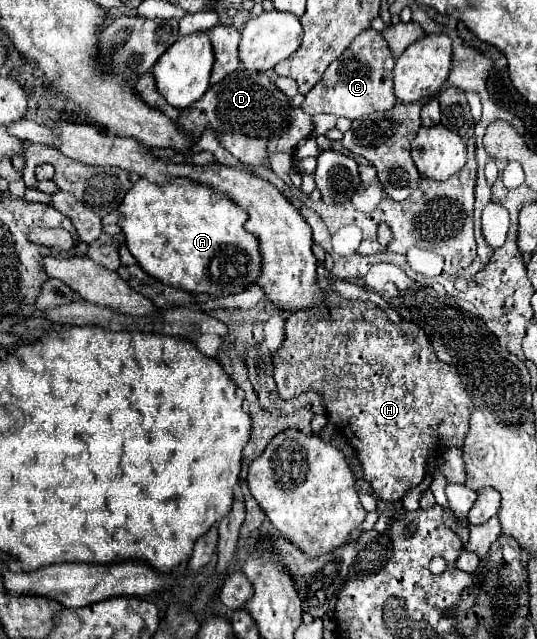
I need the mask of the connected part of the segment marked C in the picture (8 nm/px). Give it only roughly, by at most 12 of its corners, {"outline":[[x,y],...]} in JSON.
{"outline":[[367,29],[305,95],[307,115],[387,111],[395,59]]}

